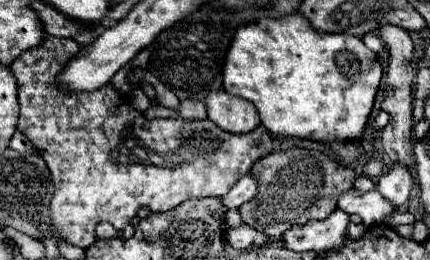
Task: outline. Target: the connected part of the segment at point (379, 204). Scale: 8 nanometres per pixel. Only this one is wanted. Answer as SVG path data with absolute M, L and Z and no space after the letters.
M351 189L349 193L345 193L345 197L341 197L341 201L337 203L339 209L347 211L347 213L357 213L365 227L373 227L373 225L381 225L385 217L389 217L397 207L385 199L377 189L363 193L357 189Z

